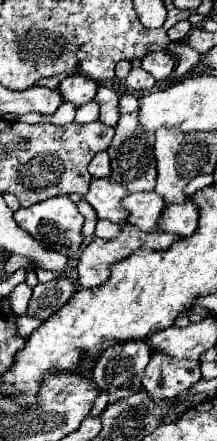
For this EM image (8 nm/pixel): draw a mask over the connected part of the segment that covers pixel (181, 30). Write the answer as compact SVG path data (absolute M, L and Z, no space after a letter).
M182 20L182 22L176 22L170 30L168 30L168 36L170 36L170 40L184 40L186 36L188 36L188 32L190 32L190 22L188 20Z

